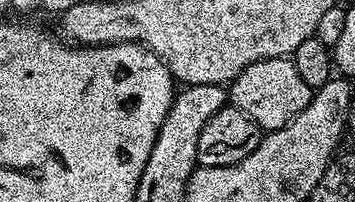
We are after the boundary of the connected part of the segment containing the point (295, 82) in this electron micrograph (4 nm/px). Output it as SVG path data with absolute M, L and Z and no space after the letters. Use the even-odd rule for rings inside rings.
M289 57L255 61L240 71L227 87L228 102L251 117L251 121L258 123L265 133L287 126L300 111L307 109L310 98L307 81L299 77L299 69L295 69Z

